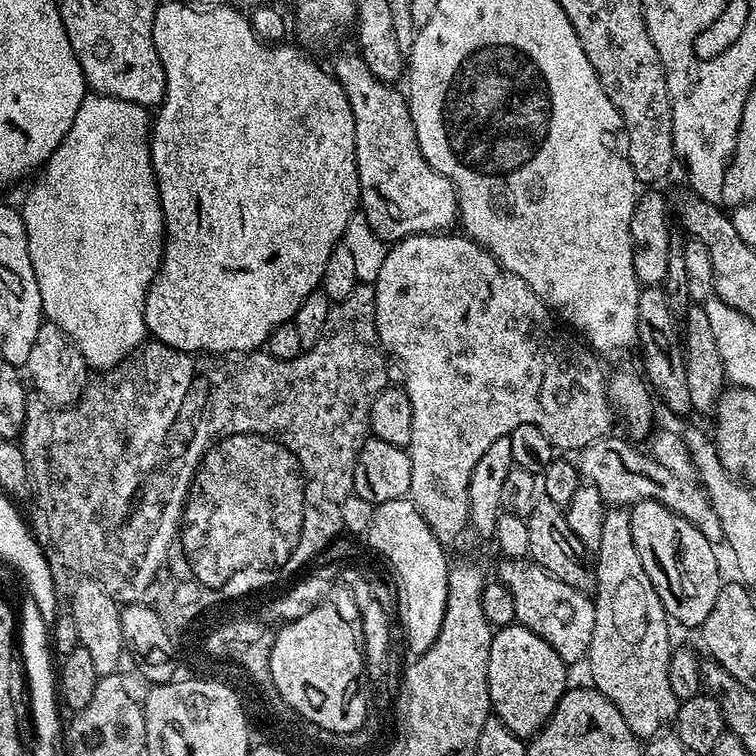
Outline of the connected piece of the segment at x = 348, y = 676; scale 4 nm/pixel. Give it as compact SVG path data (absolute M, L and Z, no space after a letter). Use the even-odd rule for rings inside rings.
M319 606L310 610L305 617L285 623L275 633L272 653L272 673L279 684L282 698L290 701L290 706L299 708L307 716L328 724L328 728L350 730L356 724L368 722L370 711L369 679L365 673L365 659L357 629L336 608Z

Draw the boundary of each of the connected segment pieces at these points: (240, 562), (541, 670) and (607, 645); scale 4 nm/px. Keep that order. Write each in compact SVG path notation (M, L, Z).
M231 433L211 445L196 470L182 513L180 548L194 578L215 592L226 587L232 598L272 585L276 580L274 571L290 564L299 548L305 486L299 457L272 437L261 433Z
M517 623L499 629L490 642L490 662L488 663L488 689L495 719L501 720L516 736L521 738L535 736L548 723L558 702L568 691L570 687L568 672L570 672L569 665L565 664L556 651L530 629Z
M616 512L605 515L602 542L594 550L596 609L586 665L592 675L591 687L616 707L635 736L656 738L675 721L681 702L670 690L668 667L674 651L674 644L668 641L670 617L642 566L642 558L638 558L627 515Z

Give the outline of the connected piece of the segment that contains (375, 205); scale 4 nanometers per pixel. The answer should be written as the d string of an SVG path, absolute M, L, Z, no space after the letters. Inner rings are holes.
M352 50L330 64L336 81L344 87L354 114L354 146L360 175L362 219L385 242L395 242L419 232L443 232L458 220L456 188L426 162L418 146L414 122L403 91L383 84L370 74L370 66Z

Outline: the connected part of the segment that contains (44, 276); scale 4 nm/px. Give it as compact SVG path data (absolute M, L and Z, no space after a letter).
M116 97L86 98L81 110L75 115L74 126L70 126L58 150L54 150L47 164L43 165L39 173L40 181L29 190L28 197L24 200L24 208L22 207L26 238L30 246L30 266L34 266L34 278L38 278L38 294L42 294L42 306L47 323L57 324L75 342L77 350L81 352L89 369L92 370L116 367L117 364L129 359L146 340L144 294L160 268L164 252L165 228L156 175L153 172L151 147L148 145L151 121L149 111L140 105L126 103Z

